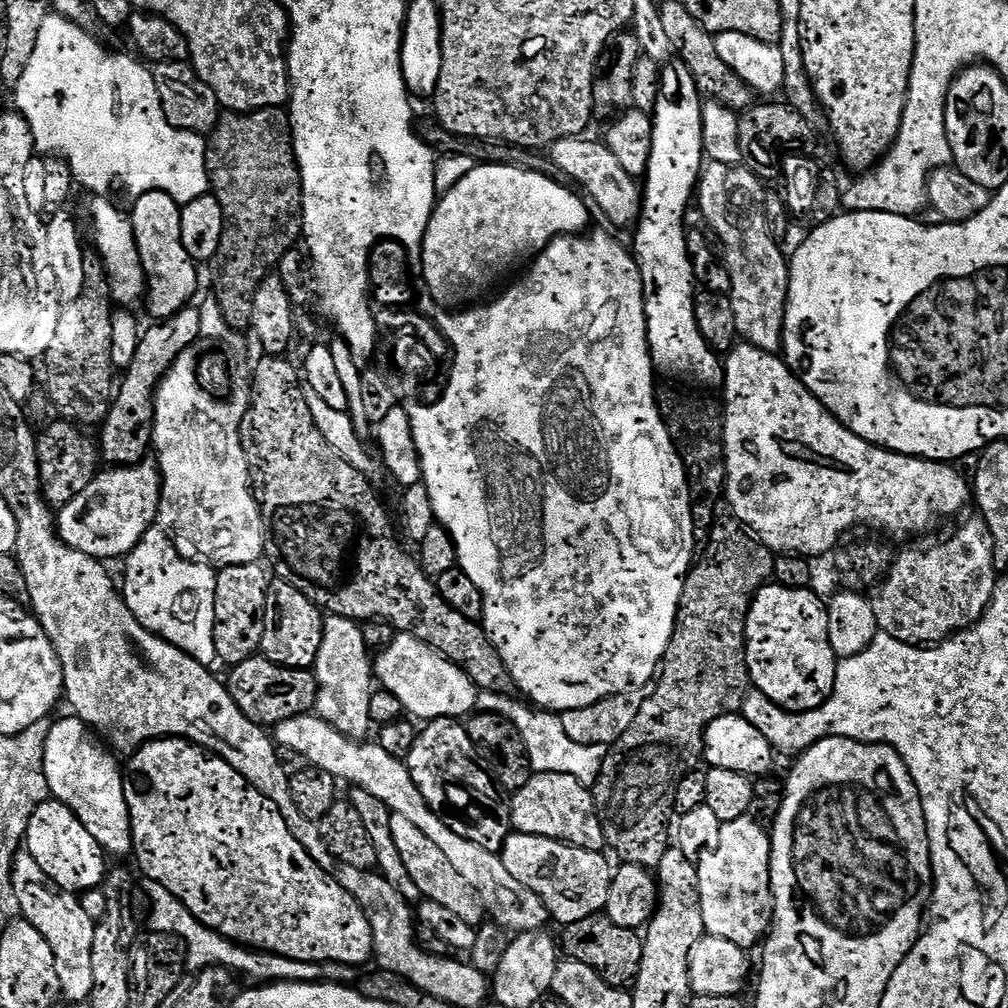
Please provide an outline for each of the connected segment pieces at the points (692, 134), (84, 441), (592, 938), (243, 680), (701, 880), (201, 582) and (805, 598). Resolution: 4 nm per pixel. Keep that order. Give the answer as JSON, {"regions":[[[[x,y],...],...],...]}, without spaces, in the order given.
{"regions":[[[[679,58],[673,59],[671,62],[663,65],[660,73],[660,93],[658,94],[658,102],[656,103],[655,112],[651,113],[652,118],[652,149],[650,150],[650,162],[648,163],[648,175],[642,180],[642,203],[640,206],[640,219],[635,225],[636,231],[636,248],[634,247],[634,255],[636,258],[636,265],[640,268],[640,277],[642,278],[642,286],[644,287],[644,309],[646,310],[646,330],[648,331],[648,349],[652,355],[653,369],[661,377],[665,376],[665,381],[675,382],[680,386],[687,386],[692,390],[708,390],[704,388],[719,389],[724,382],[724,365],[721,357],[708,345],[706,338],[702,338],[702,334],[698,330],[698,318],[694,318],[694,302],[696,301],[696,294],[698,285],[696,282],[696,275],[692,269],[690,262],[690,254],[688,253],[688,238],[686,235],[686,223],[684,224],[684,215],[688,212],[688,203],[693,203],[694,197],[698,192],[698,185],[700,182],[700,174],[706,163],[704,155],[704,143],[702,142],[702,110],[704,105],[702,103],[702,93],[700,87],[696,85],[694,74]]],[[[56,418],[44,425],[36,442],[36,461],[40,471],[40,490],[53,509],[68,505],[95,478],[102,464],[97,441],[87,436],[87,431],[63,419]]],[[[597,914],[590,918],[582,918],[582,922],[567,925],[563,932],[562,948],[563,951],[564,948],[568,951],[565,952],[567,959],[577,960],[590,966],[607,984],[613,984],[615,988],[627,989],[635,981],[638,970],[642,966],[642,950],[644,949],[644,941],[639,931],[623,929],[622,926],[616,926],[607,914]]],[[[263,654],[251,656],[246,662],[235,665],[226,676],[228,692],[238,710],[256,724],[275,726],[286,718],[307,716],[316,706],[316,673],[306,668],[287,668],[270,662]]],[[[751,815],[721,824],[718,850],[714,850],[709,856],[701,856],[696,870],[702,922],[707,935],[726,938],[726,942],[734,942],[734,946],[745,950],[752,950],[756,943],[757,947],[767,937],[772,926],[771,849],[771,835],[766,831],[765,825],[757,822]]],[[[158,524],[143,535],[138,546],[125,557],[122,595],[127,608],[145,629],[178,646],[200,665],[211,667],[217,661],[213,638],[217,571],[203,561],[190,564],[184,560],[173,541],[171,533]]],[[[769,582],[752,599],[746,622],[746,662],[748,678],[755,691],[766,694],[770,702],[787,712],[809,712],[822,706],[830,698],[836,681],[838,657],[830,646],[830,626],[825,601],[812,593],[811,587],[787,588],[775,582]]]]}

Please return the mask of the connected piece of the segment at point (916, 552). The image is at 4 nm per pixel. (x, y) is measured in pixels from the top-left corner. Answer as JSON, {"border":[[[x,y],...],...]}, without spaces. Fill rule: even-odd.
{"border":[[[973,518],[941,544],[928,549],[908,548],[893,559],[891,570],[870,596],[876,627],[903,644],[938,644],[984,617],[993,587],[990,530],[984,520]]]}

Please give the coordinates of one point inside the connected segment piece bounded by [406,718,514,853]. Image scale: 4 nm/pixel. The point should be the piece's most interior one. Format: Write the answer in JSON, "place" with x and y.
{"place":[445,765]}

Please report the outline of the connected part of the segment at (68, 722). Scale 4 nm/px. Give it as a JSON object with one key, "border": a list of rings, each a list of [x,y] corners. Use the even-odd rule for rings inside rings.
{"border":[[[68,714],[65,720],[49,727],[44,743],[44,769],[49,793],[79,818],[109,857],[132,852],[132,823],[126,806],[124,774],[122,764],[115,759],[119,760],[101,743],[97,733],[74,714]]]}

